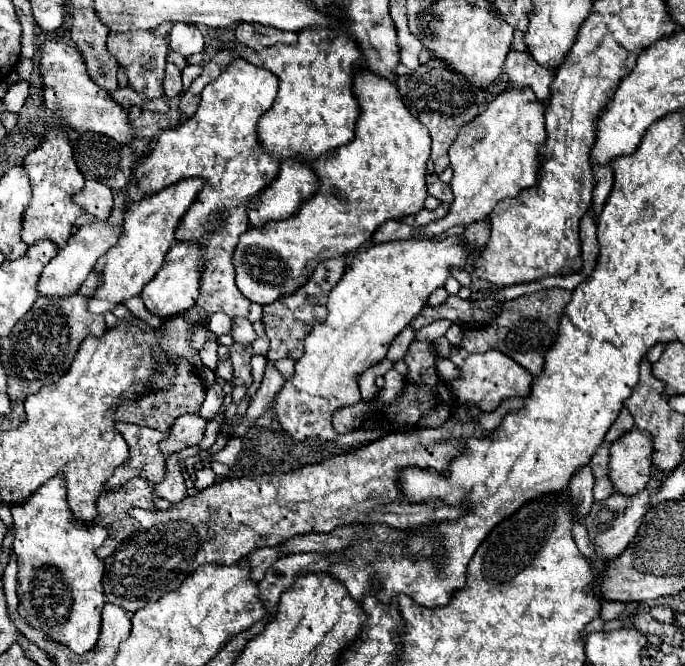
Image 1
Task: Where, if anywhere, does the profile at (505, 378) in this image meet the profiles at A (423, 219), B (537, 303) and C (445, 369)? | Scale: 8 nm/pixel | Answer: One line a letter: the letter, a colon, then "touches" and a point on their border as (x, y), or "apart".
A: apart
B: touches (499, 352)
C: touches (456, 367)

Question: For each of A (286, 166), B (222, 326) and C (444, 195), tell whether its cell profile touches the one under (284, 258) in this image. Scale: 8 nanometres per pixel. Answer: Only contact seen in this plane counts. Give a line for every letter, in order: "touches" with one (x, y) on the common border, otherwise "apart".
A: touches (301, 203)
B: apart
C: touches (425, 178)

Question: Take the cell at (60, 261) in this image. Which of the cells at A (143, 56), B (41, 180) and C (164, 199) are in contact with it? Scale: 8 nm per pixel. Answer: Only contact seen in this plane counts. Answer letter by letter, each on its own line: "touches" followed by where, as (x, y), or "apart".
A: apart
B: touches (66, 242)
C: touches (116, 242)

